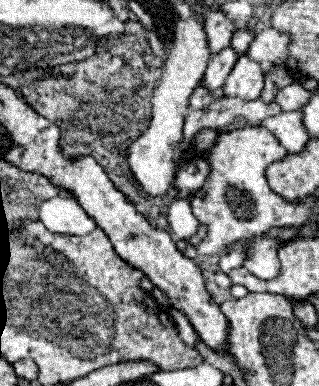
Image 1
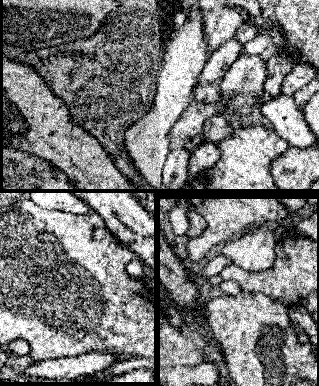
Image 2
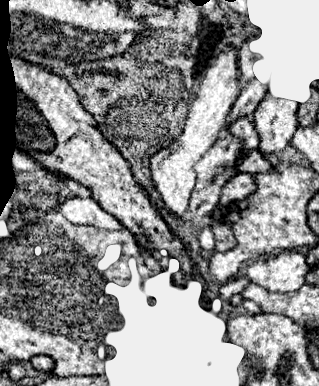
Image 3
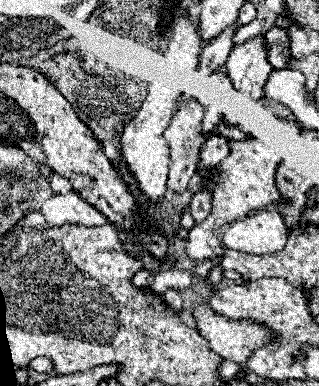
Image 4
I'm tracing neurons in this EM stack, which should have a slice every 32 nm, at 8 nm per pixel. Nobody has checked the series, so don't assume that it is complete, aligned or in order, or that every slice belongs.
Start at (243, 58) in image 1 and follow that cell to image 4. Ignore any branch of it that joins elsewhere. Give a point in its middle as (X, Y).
(247, 66)

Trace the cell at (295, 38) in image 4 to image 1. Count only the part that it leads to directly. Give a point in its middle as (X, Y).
(296, 97)

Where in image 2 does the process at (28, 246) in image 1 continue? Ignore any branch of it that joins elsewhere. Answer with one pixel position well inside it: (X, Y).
(59, 280)

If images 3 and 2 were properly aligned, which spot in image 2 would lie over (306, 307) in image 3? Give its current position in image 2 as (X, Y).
(284, 282)

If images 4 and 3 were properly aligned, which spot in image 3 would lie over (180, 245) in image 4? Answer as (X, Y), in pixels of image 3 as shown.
(199, 266)

